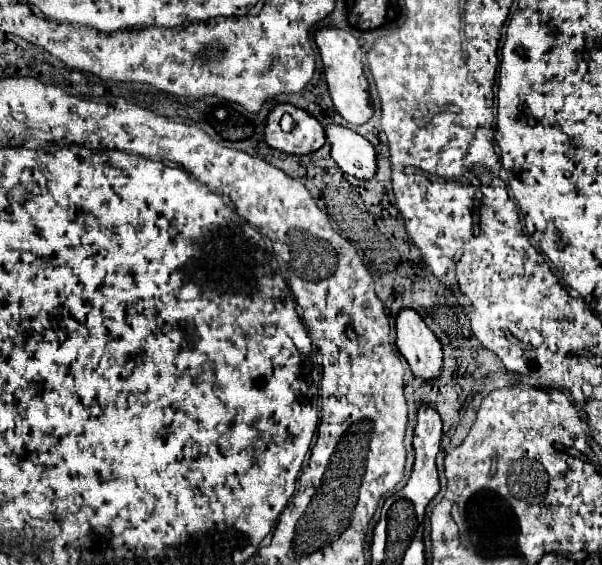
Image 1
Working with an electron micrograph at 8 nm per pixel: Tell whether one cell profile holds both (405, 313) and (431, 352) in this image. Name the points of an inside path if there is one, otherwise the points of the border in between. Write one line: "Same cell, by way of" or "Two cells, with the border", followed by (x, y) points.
Same cell, by way of (417, 332), (419, 339)

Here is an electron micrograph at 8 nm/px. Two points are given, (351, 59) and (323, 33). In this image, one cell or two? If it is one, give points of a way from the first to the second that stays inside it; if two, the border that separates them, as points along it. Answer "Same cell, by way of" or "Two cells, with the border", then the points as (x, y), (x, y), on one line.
Same cell, by way of (336, 51)

